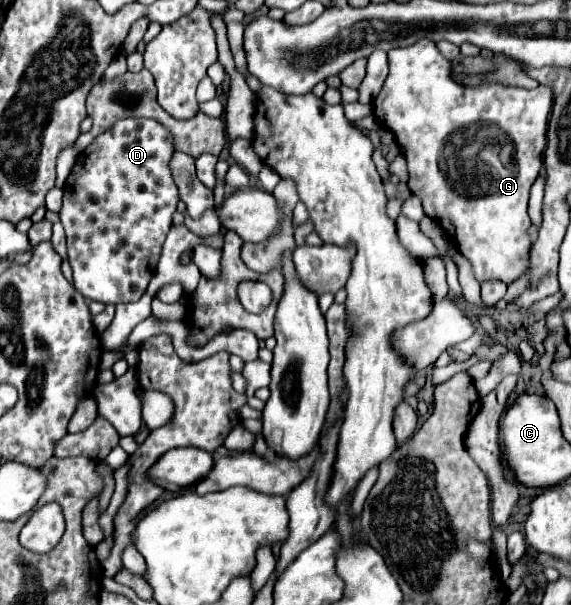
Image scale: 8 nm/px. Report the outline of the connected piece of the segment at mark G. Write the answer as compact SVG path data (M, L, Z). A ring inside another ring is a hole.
M421 39L421 43L415 43L415 45L405 47L405 49L391 49L387 55L389 55L389 75L385 79L385 85L383 85L381 93L373 101L373 113L379 119L379 123L395 135L397 145L405 153L405 159L409 163L409 181L407 181L407 185L409 185L411 193L421 199L427 217L437 221L443 227L443 231L447 233L447 237L455 241L457 249L471 261L475 277L479 281L501 279L503 283L509 285L529 265L527 251L531 247L531 237L527 235L527 229L529 229L531 221L529 221L529 215L527 215L527 201L529 201L529 189L531 189L531 185L535 183L535 179L539 177L539 171L541 171L541 157L543 157L545 141L539 141L539 139L545 139L545 133L547 133L549 111L551 111L551 105L553 105L552 90L543 85L533 90L519 87L497 87L497 85L471 87L471 89L469 87L461 87L449 75L449 61L439 53L435 43L429 43L429 39ZM487 147L491 147L491 153L489 155L481 153Z

